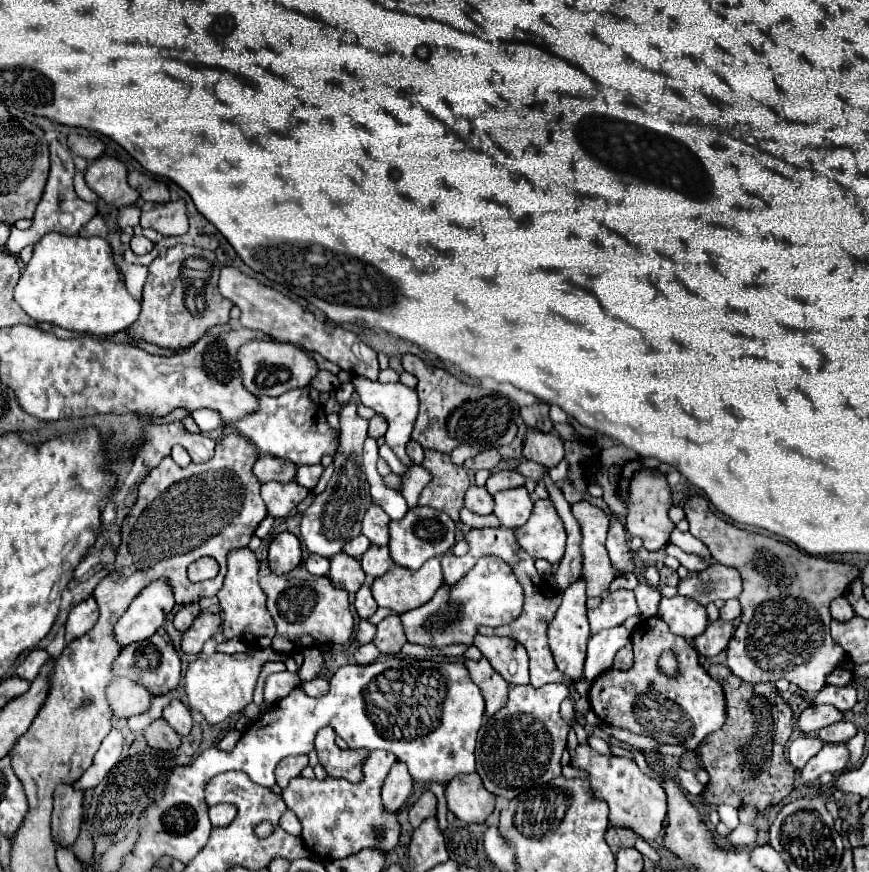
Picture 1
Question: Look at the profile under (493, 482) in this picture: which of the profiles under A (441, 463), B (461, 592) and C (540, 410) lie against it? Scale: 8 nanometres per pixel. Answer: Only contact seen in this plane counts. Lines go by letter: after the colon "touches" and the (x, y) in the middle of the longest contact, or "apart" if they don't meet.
A: apart
B: apart
C: apart

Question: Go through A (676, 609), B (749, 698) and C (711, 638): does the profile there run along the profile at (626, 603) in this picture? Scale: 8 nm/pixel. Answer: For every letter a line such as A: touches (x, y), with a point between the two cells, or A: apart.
A: apart
B: apart
C: apart

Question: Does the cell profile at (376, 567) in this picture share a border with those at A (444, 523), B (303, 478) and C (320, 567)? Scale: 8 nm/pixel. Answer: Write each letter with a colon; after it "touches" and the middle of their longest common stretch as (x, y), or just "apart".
A: touches (390, 555)
B: apart
C: apart

